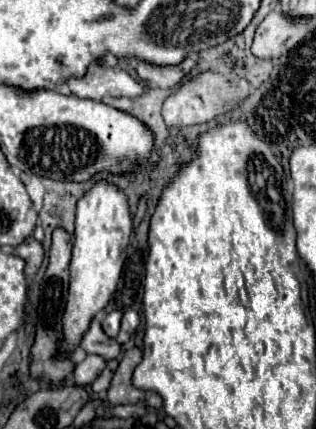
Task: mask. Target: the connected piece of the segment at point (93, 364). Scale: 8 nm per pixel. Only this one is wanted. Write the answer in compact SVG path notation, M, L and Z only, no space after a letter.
M88 355L82 363L76 365L74 369L74 383L84 387L84 385L90 385L104 369L106 361L100 357L100 355Z

